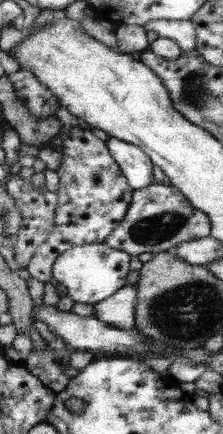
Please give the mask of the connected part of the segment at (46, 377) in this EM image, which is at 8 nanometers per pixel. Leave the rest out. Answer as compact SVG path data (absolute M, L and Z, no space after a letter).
M49 346L42 353L30 351L23 366L56 394L68 385L69 377L64 372L62 364L54 358L54 353Z

